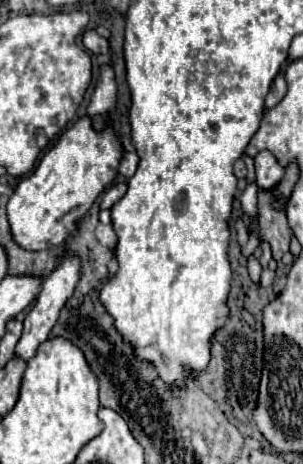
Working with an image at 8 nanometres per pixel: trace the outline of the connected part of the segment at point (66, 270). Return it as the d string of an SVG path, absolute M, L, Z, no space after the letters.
M64 255L64 259L60 261L60 265L48 275L48 279L44 281L42 291L40 291L40 295L38 295L38 299L36 299L34 309L32 309L32 311L26 315L26 319L24 319L24 331L22 331L22 337L20 337L18 345L16 345L16 357L24 359L24 361L30 361L30 359L36 355L38 345L48 339L48 333L50 333L50 329L54 327L60 309L62 309L64 303L70 299L70 295L72 295L72 291L74 291L74 287L76 287L76 283L78 283L78 273L80 273L80 261L78 261L76 257Z

